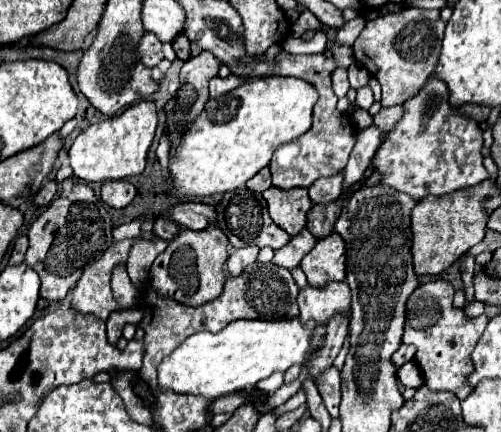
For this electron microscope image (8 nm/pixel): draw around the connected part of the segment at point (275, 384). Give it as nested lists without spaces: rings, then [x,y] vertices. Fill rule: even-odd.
[[[276,371],[276,373],[272,373],[270,377],[258,381],[258,383],[256,383],[256,389],[262,391],[262,393],[266,393],[266,395],[272,395],[272,393],[282,385],[282,383],[284,383],[284,373]]]

